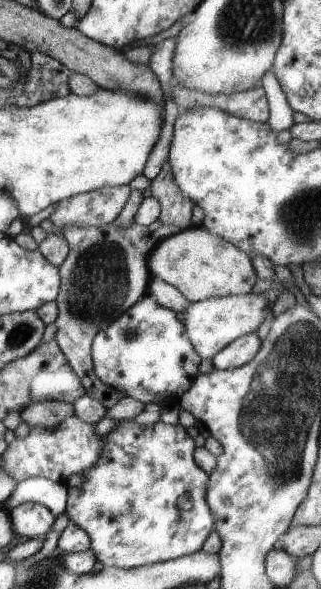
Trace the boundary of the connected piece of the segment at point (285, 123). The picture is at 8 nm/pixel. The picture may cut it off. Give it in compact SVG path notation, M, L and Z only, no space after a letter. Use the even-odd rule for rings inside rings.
M271 69L265 71L264 75L262 75L260 87L264 90L269 104L267 127L274 130L275 133L289 128L293 124L293 119L291 118L293 111L288 105L284 92Z

